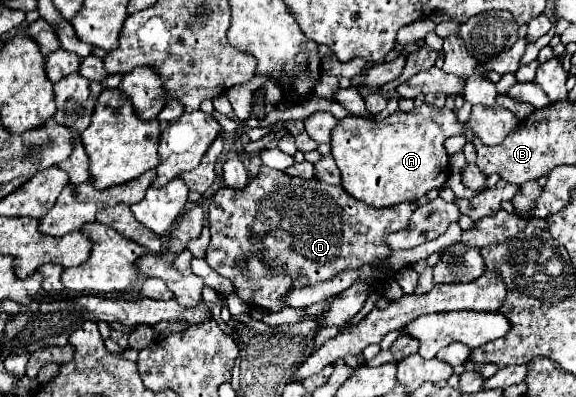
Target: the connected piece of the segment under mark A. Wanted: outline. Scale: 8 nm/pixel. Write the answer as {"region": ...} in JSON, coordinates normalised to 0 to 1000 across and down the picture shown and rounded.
{"region":[[[734,259],[717,280],[686,280],[668,300],[637,300],[637,295],[599,295],[575,330],[575,390],[585,406],[585,421],[595,446],[595,476],[616,501],[648,516],[648,521],[679,521],[700,506],[720,511],[731,491],[741,491],[748,476],[762,476],[780,451],[780,390],[773,380],[773,350],[797,340],[793,295],[783,275],[759,275]]]}

